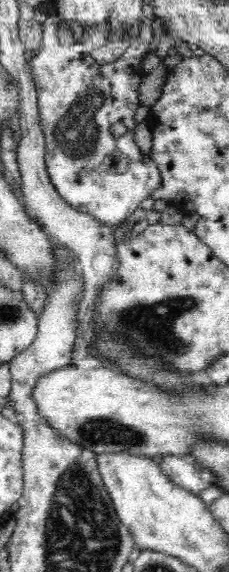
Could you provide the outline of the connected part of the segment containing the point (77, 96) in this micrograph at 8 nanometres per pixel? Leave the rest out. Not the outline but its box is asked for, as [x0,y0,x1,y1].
[30,18,162,227]

